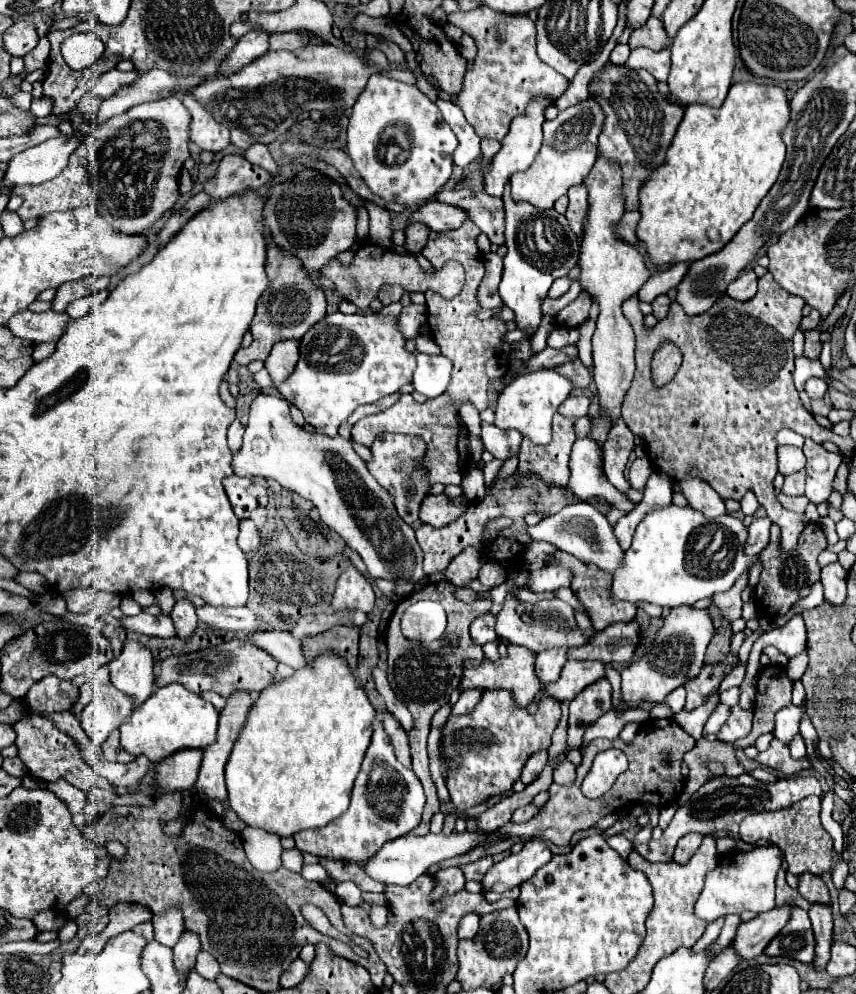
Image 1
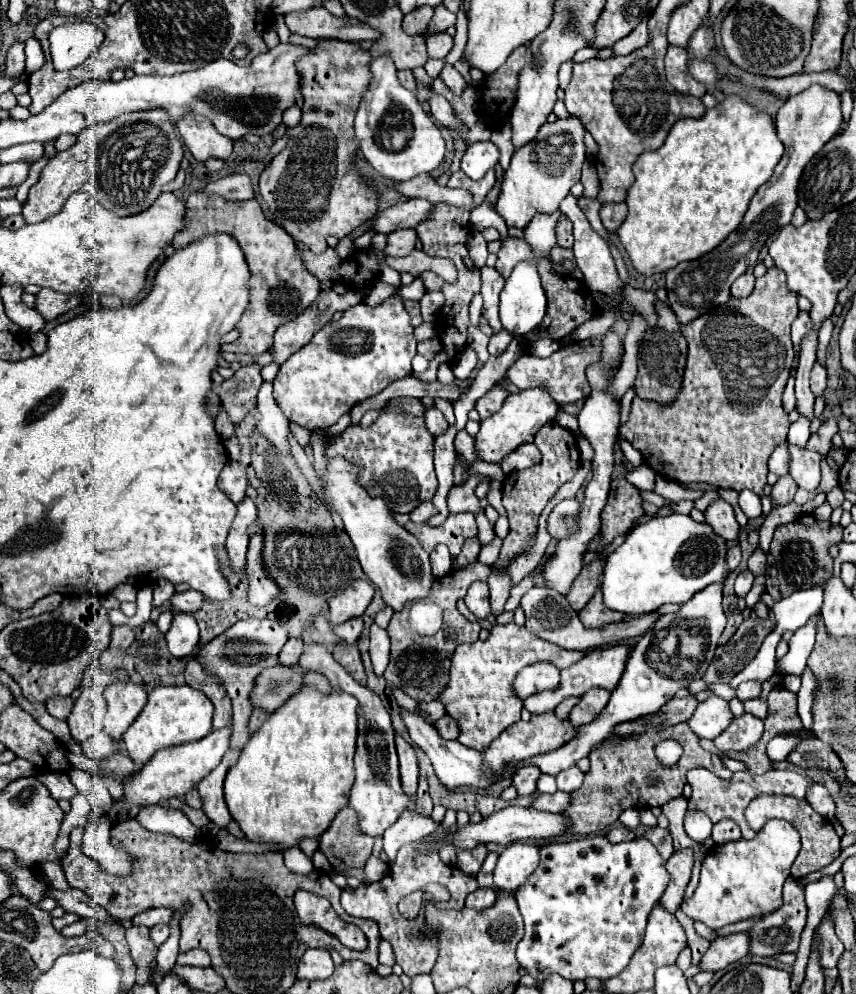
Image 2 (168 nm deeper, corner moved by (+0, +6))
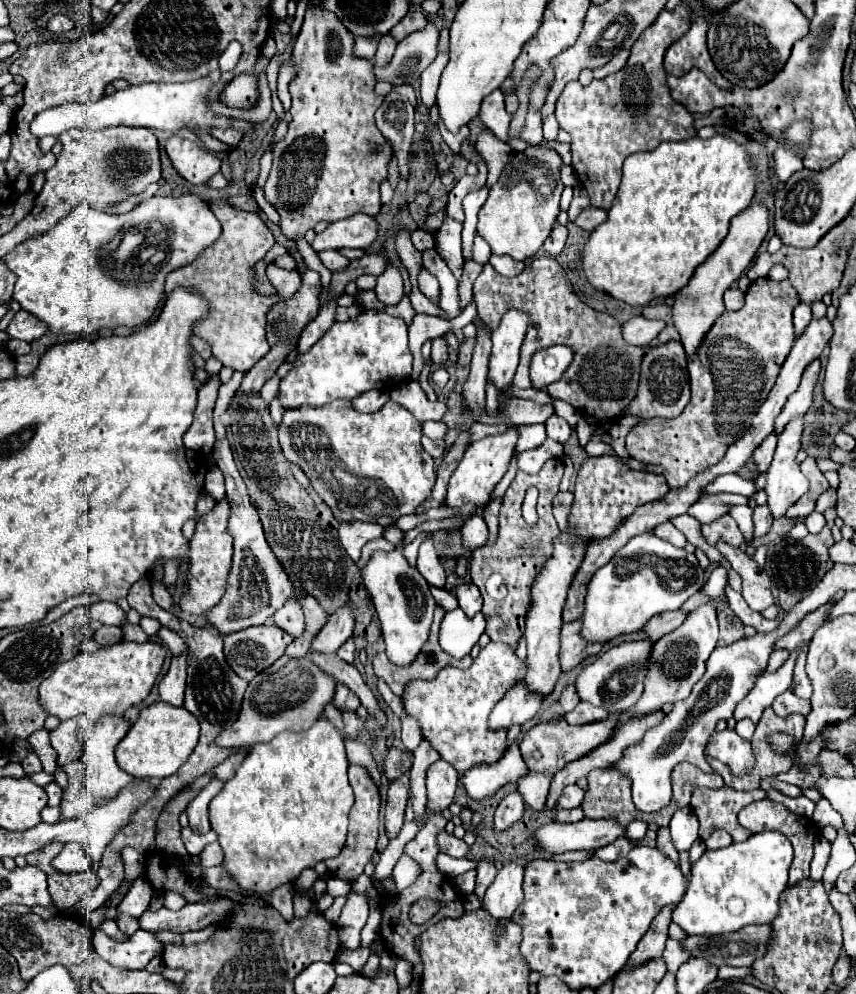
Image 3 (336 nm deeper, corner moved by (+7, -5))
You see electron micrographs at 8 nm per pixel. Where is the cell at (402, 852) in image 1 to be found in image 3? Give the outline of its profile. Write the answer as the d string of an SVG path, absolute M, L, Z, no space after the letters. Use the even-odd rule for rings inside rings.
M583 819L577 823L545 823L533 831L533 839L539 849L549 853L565 853L579 849L599 849L617 837L625 835L625 827L613 823L611 819Z

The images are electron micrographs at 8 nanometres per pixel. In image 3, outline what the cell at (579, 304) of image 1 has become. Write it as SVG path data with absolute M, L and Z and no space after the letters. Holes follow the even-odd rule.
M537 255L535 261L525 265L525 269L517 277L503 277L487 263L473 285L473 293L479 317L491 329L499 325L499 319L509 305L524 311L529 309L531 313L529 331L525 335L525 343L521 345L520 360L513 379L515 387L531 387L529 363L537 351L557 344L567 345L573 347L573 363L557 383L551 383L547 387L547 393L553 399L571 403L585 415L595 417L597 423L603 417L607 417L609 421L621 417L621 409L635 397L639 363L645 349L627 345L621 339L621 325L617 327L617 321L611 315L593 311L583 301L579 301L571 285L563 277L563 267L553 257Z

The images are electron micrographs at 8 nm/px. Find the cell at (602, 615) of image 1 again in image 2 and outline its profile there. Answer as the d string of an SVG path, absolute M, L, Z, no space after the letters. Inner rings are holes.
M598 590L594 594L594 598L578 612L580 616L580 622L586 626L586 628L602 628L606 624L612 624L612 622L620 622L624 618L622 612L614 612L614 610L608 610L604 608L602 604L602 592Z

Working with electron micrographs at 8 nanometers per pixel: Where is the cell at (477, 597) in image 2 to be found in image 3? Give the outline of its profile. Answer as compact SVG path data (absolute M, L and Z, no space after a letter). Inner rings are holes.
M461 583L457 585L457 599L459 599L459 607L465 611L465 615L471 619L475 613L481 611L481 593L473 583Z

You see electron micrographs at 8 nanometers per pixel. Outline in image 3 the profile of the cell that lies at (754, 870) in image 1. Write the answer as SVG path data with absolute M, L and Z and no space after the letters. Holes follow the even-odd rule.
M779 831L755 833L743 843L705 851L691 867L689 889L673 911L673 923L689 935L723 935L745 925L771 923L779 911L779 895L787 887L791 861L793 847Z

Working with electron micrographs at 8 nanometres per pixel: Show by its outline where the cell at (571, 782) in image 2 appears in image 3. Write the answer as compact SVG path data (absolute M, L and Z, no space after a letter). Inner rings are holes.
M569 785L569 787L565 787L565 791L561 793L561 799L557 801L557 807L561 807L561 809L575 809L575 807L581 805L583 795L585 795L585 791L583 791L581 787Z

